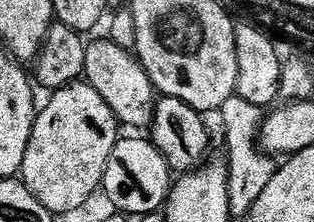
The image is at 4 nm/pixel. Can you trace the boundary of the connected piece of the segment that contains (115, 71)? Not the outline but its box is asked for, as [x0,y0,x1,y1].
[84,37,159,128]

